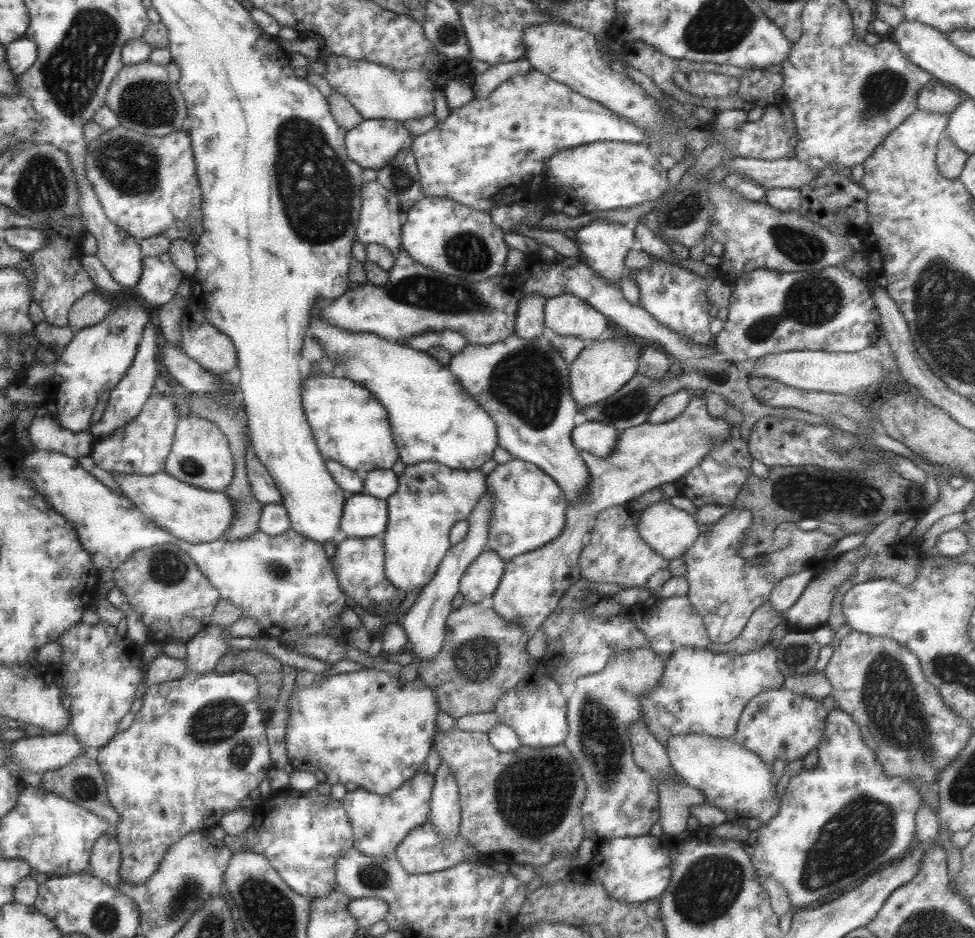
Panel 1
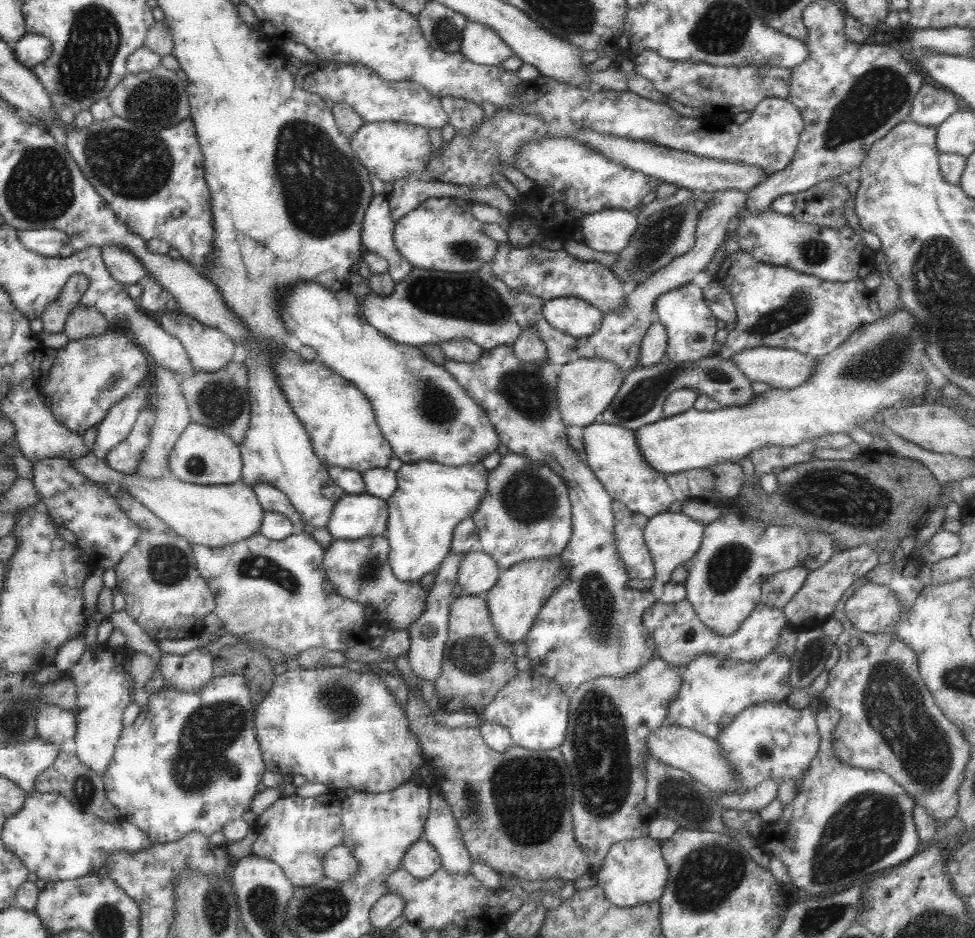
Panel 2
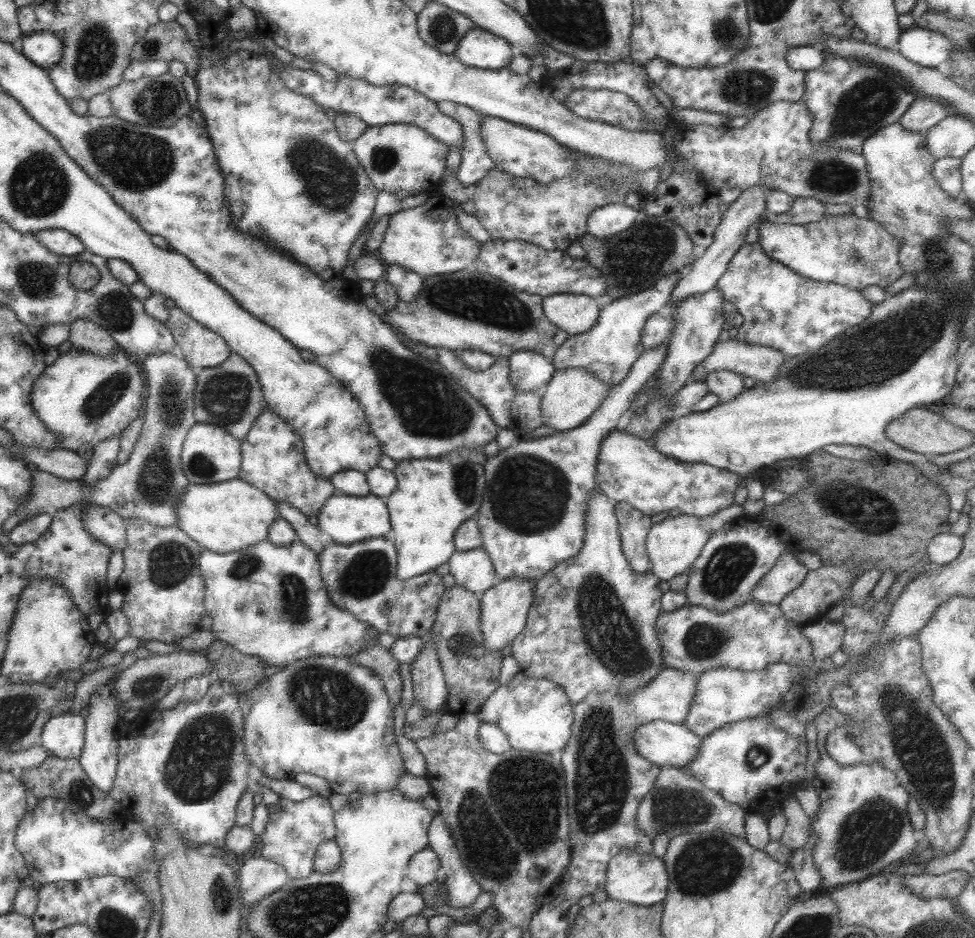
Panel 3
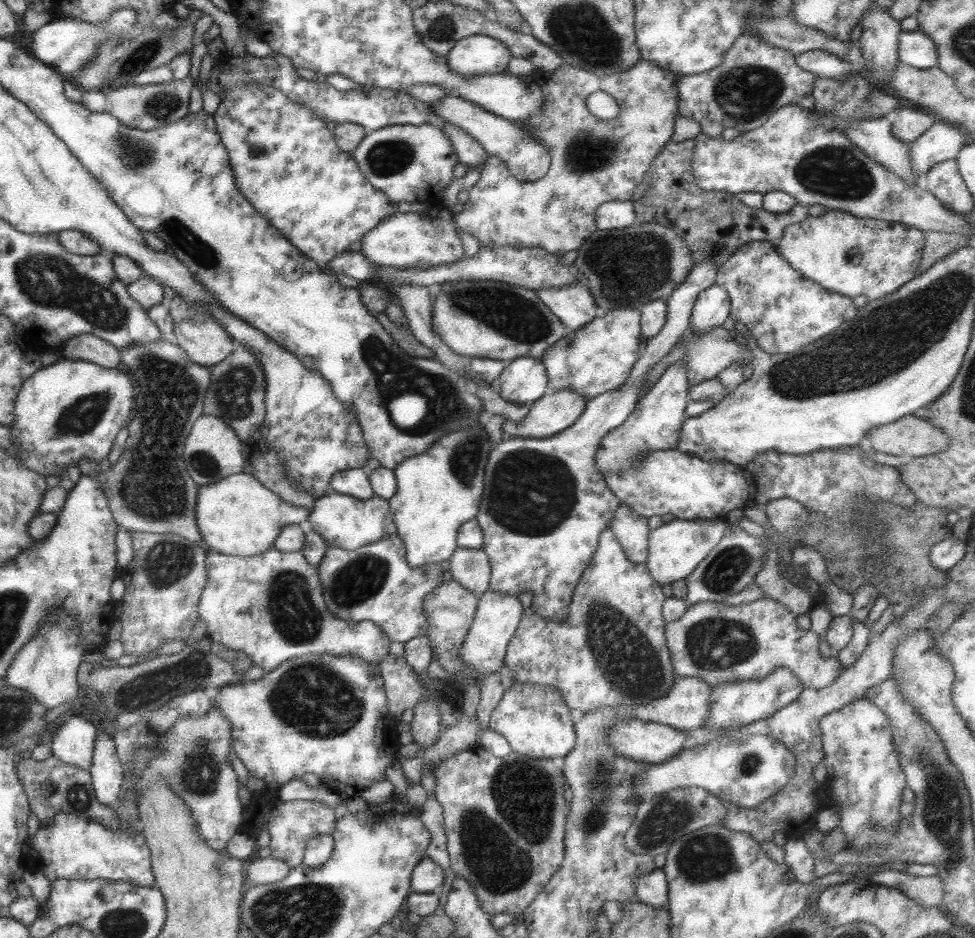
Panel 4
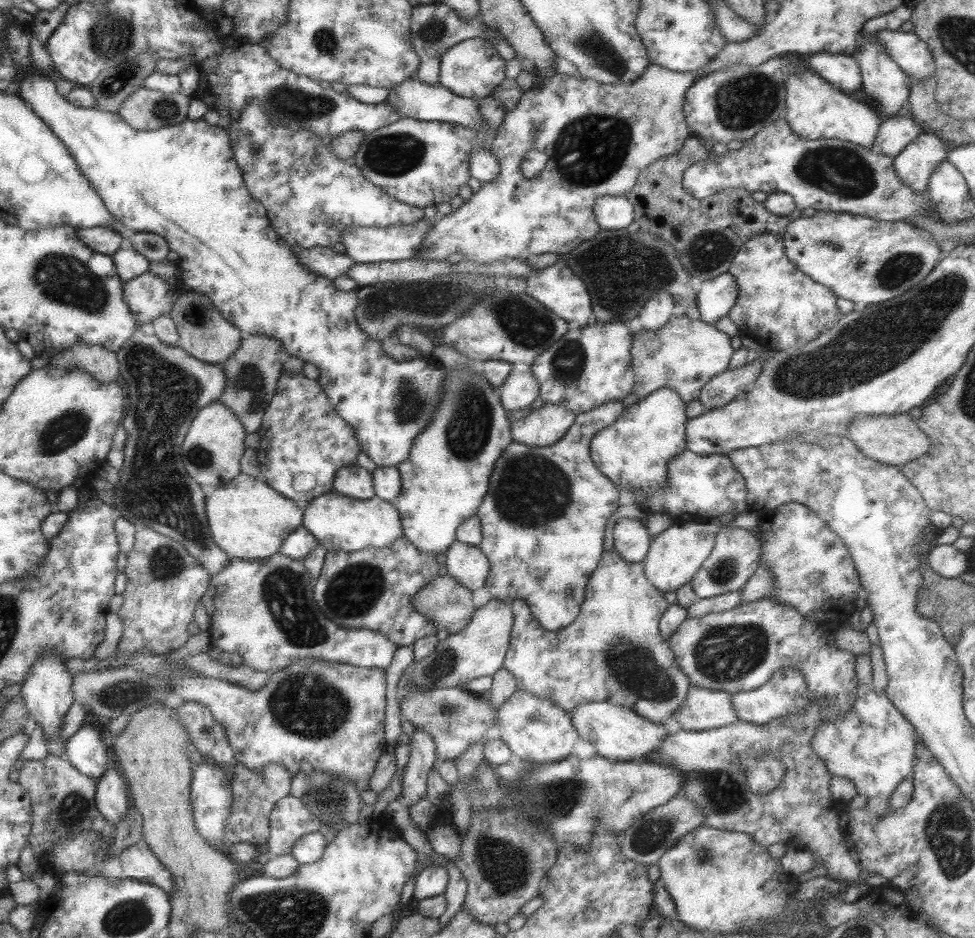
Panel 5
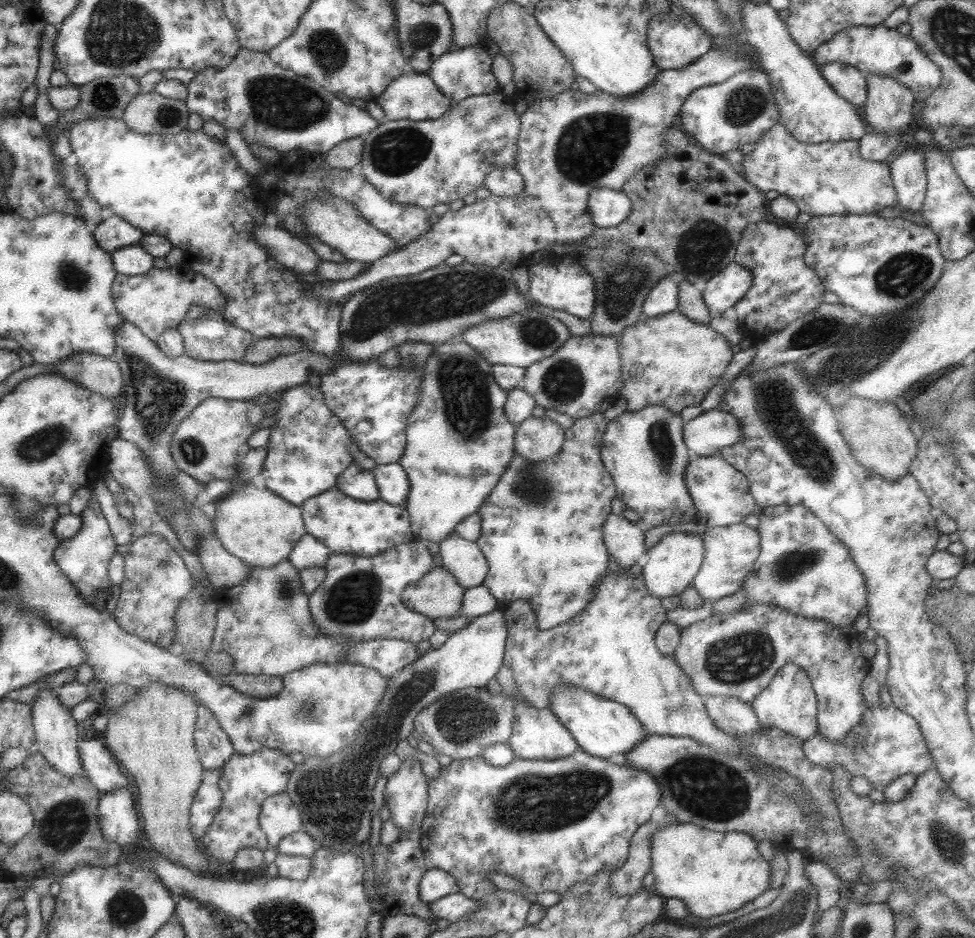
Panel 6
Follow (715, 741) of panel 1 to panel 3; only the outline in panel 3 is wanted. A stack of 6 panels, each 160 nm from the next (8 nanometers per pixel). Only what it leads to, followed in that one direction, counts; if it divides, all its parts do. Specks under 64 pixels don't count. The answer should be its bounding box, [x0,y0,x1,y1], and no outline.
[631,720,701,770]

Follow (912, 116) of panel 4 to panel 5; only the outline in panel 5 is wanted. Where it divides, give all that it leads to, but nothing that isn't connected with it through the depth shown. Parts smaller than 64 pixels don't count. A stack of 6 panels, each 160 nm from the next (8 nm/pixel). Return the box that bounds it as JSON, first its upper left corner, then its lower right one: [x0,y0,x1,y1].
[871,116,924,159]

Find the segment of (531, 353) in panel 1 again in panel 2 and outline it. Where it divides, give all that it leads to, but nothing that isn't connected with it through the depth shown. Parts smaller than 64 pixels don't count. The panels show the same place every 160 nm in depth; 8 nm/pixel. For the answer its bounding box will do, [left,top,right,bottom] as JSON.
[442,346,657,694]

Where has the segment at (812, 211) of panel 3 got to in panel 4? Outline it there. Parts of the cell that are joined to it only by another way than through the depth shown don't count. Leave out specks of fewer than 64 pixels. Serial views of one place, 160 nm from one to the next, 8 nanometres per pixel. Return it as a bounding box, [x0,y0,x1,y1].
[628,139,809,267]

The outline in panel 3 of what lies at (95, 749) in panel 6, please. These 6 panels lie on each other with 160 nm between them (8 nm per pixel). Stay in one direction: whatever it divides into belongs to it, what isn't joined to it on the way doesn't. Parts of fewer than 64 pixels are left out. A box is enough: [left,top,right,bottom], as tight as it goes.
[41,713,84,759]

